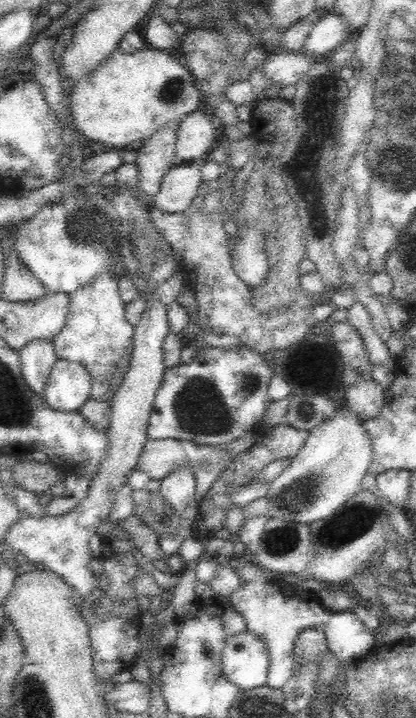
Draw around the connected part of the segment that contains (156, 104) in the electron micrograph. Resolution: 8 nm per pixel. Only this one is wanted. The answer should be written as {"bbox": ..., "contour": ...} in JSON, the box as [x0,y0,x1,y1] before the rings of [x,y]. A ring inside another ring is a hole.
{"bbox":[66,48,202,150],"contour":[[[144,48],[127,54],[116,49],[90,72],[66,85],[67,103],[72,128],[84,138],[121,150],[135,140],[145,141],[162,125],[196,111],[202,100],[195,76],[164,50]]]}

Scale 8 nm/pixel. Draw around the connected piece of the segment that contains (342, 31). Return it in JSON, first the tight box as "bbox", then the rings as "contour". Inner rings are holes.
{"bbox":[302,11,349,58],"contour":[[[330,11],[324,12],[314,22],[302,52],[311,58],[326,57],[342,45],[349,34],[349,28],[341,16]]]}

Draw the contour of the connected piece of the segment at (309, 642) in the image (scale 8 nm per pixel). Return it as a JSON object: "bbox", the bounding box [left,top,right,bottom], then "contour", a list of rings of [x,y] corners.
{"bbox":[293,628,329,676],"contour":[[[306,628],[300,632],[293,650],[295,667],[293,676],[298,676],[308,660],[313,660],[316,668],[322,658],[322,654],[329,650],[329,644],[324,631],[316,628]]]}

